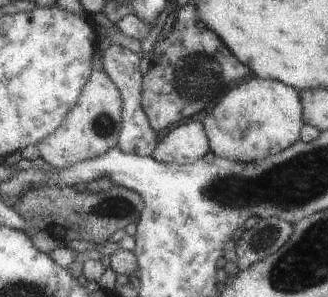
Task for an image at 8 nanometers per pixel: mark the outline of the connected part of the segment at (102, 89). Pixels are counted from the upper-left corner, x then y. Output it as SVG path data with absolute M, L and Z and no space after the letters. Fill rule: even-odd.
M91 71L77 95L77 100L65 113L59 126L34 144L38 157L51 168L62 169L107 152L116 146L123 121L120 108L118 88L103 71Z

